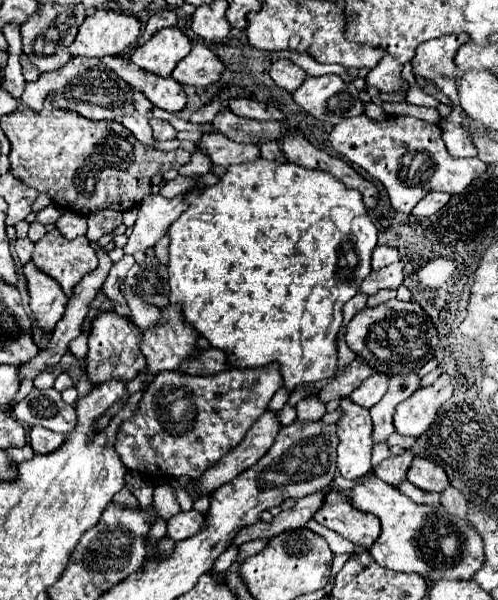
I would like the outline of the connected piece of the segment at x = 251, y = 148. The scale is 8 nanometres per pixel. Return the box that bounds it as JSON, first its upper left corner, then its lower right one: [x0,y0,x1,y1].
[200,133,260,177]

